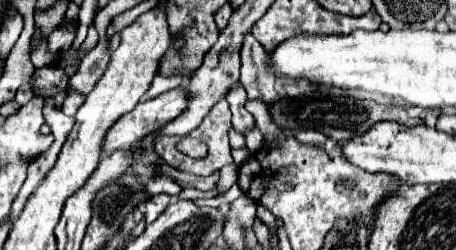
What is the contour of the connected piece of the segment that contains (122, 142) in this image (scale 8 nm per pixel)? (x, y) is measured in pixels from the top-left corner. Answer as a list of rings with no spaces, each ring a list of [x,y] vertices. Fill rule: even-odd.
[[[184,87],[162,93],[146,103],[138,103],[130,113],[120,117],[106,133],[102,143],[102,153],[126,149],[146,137],[148,133],[160,129],[168,121],[176,119],[186,109]]]

